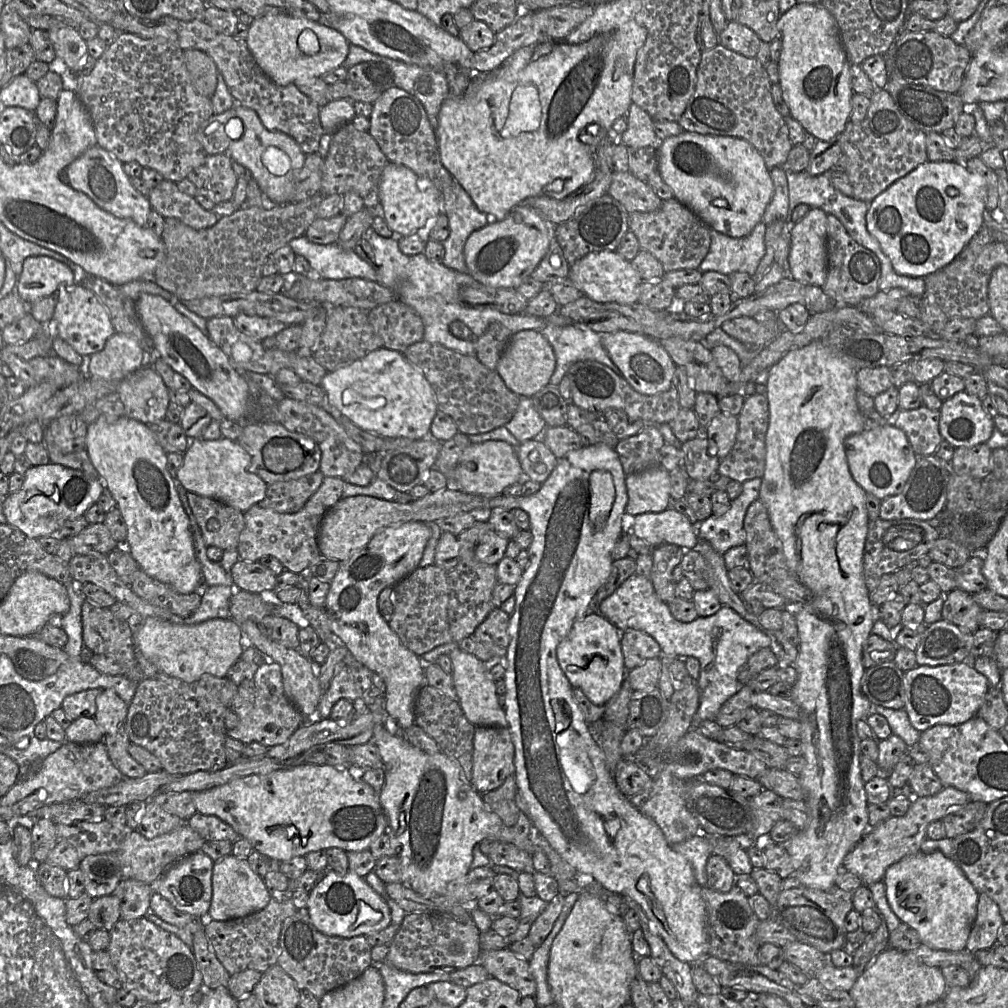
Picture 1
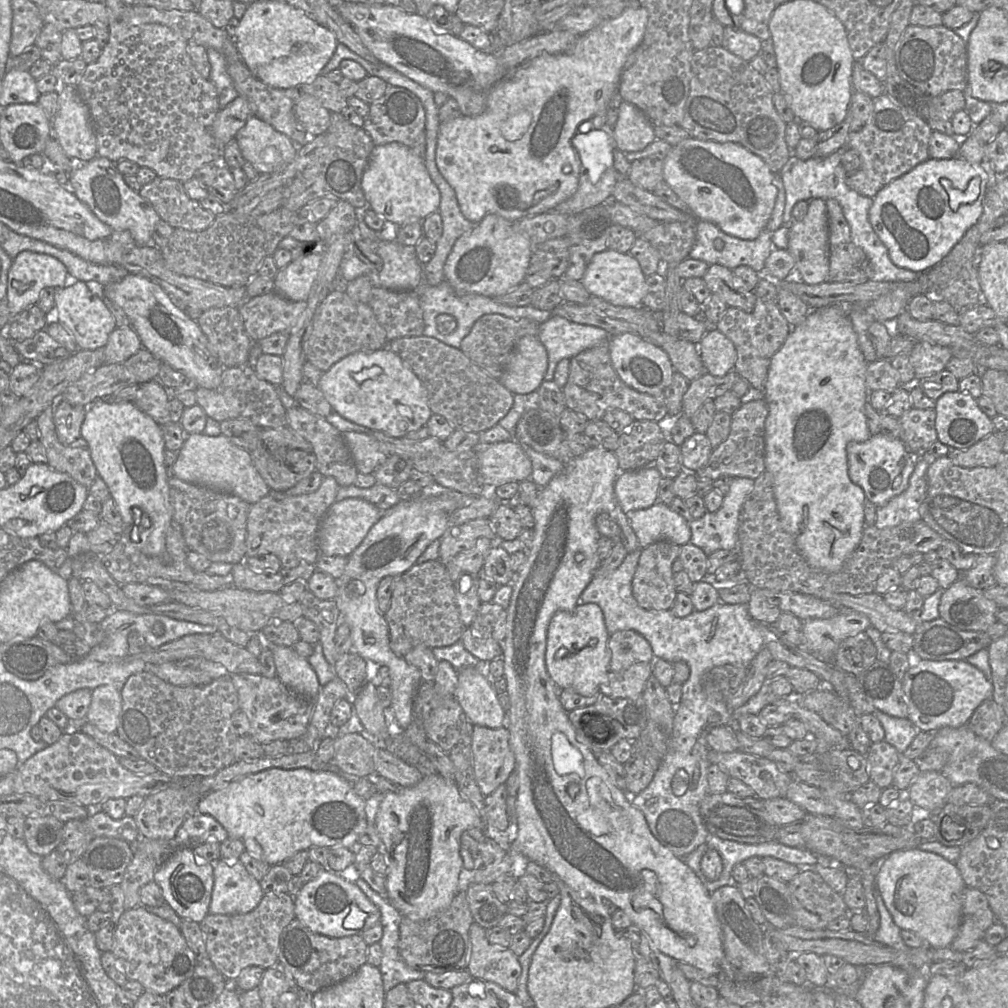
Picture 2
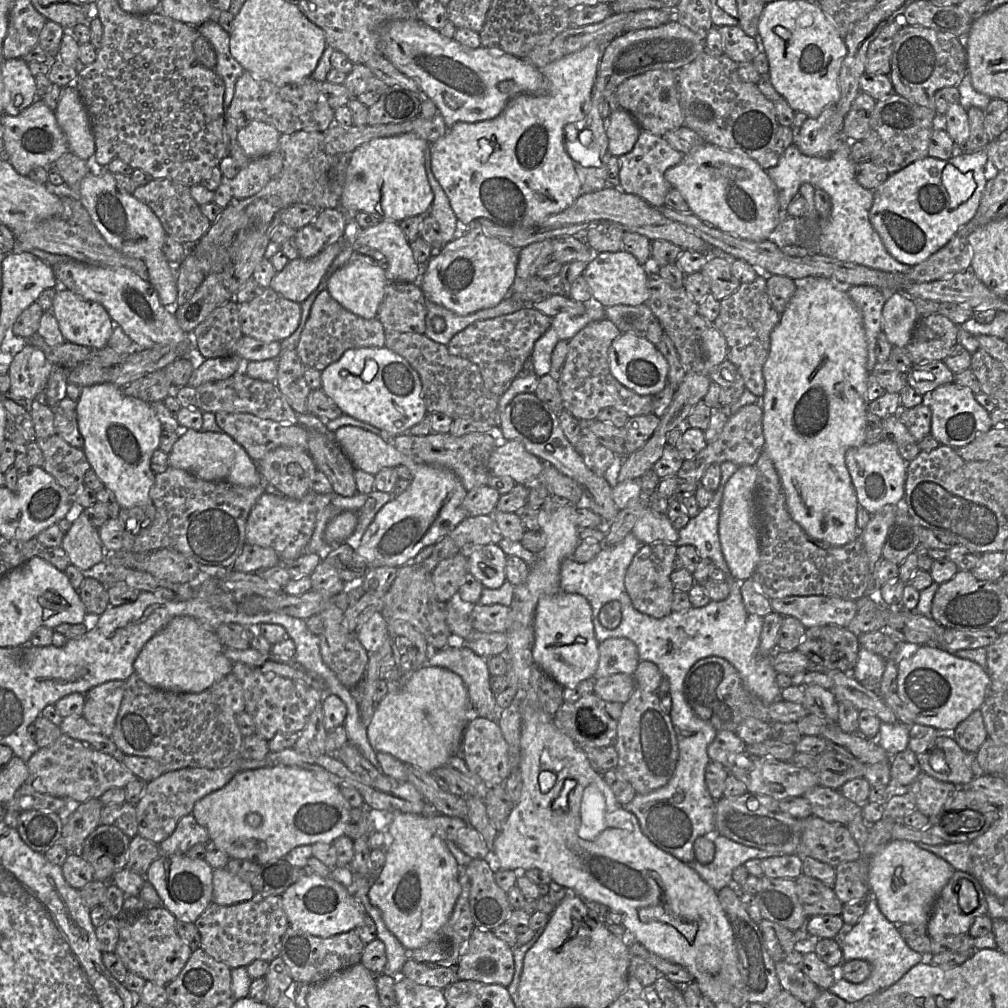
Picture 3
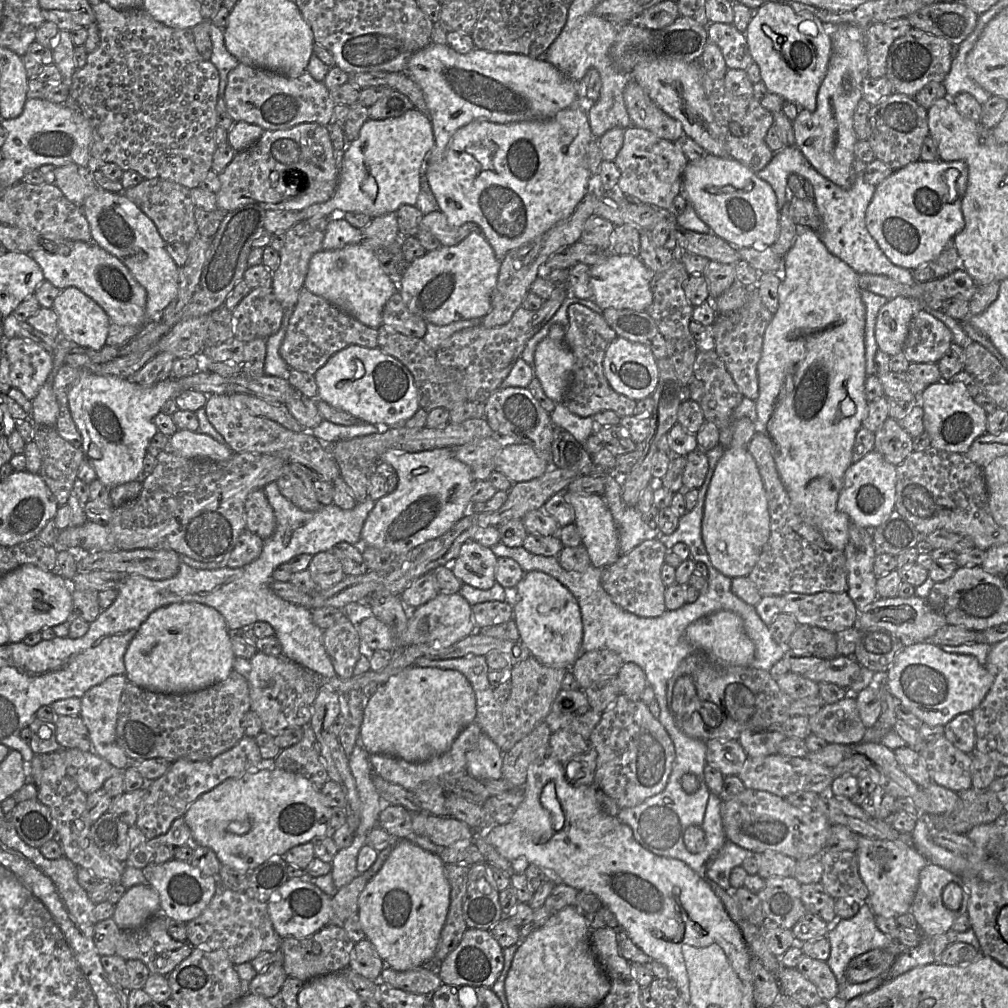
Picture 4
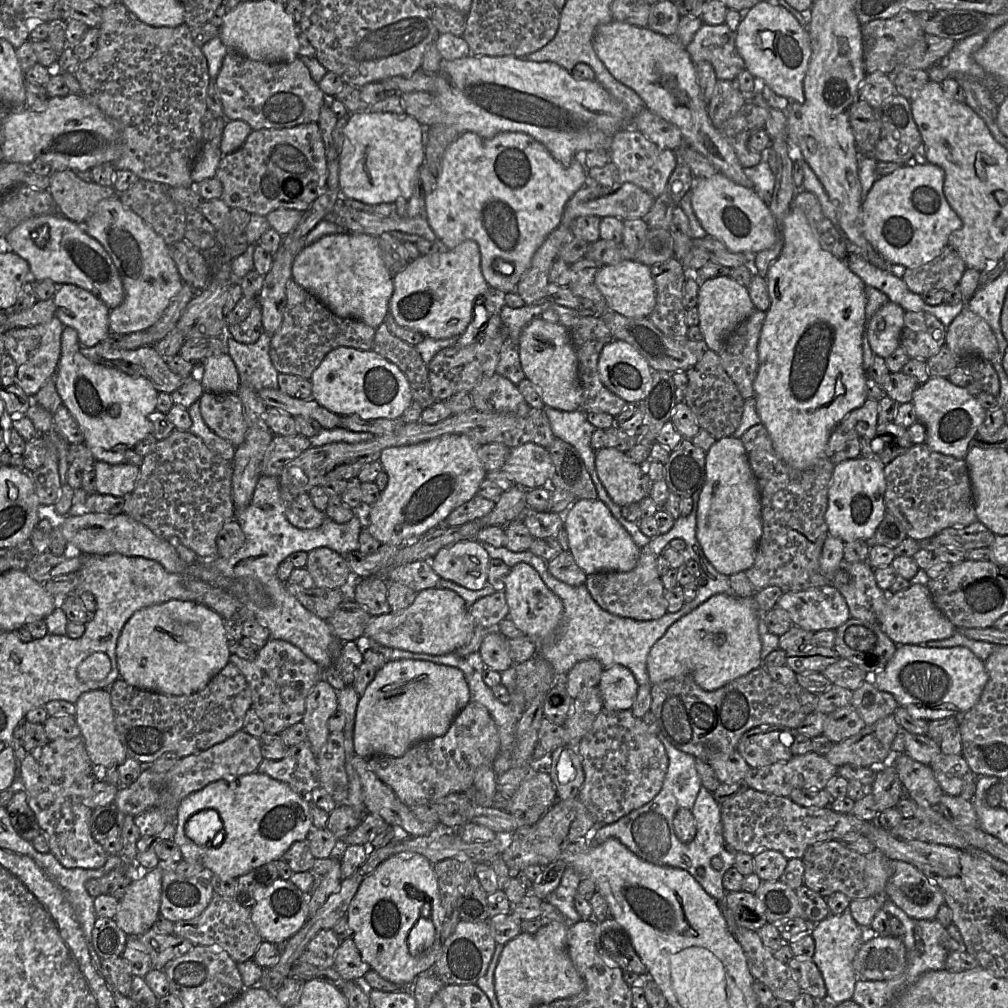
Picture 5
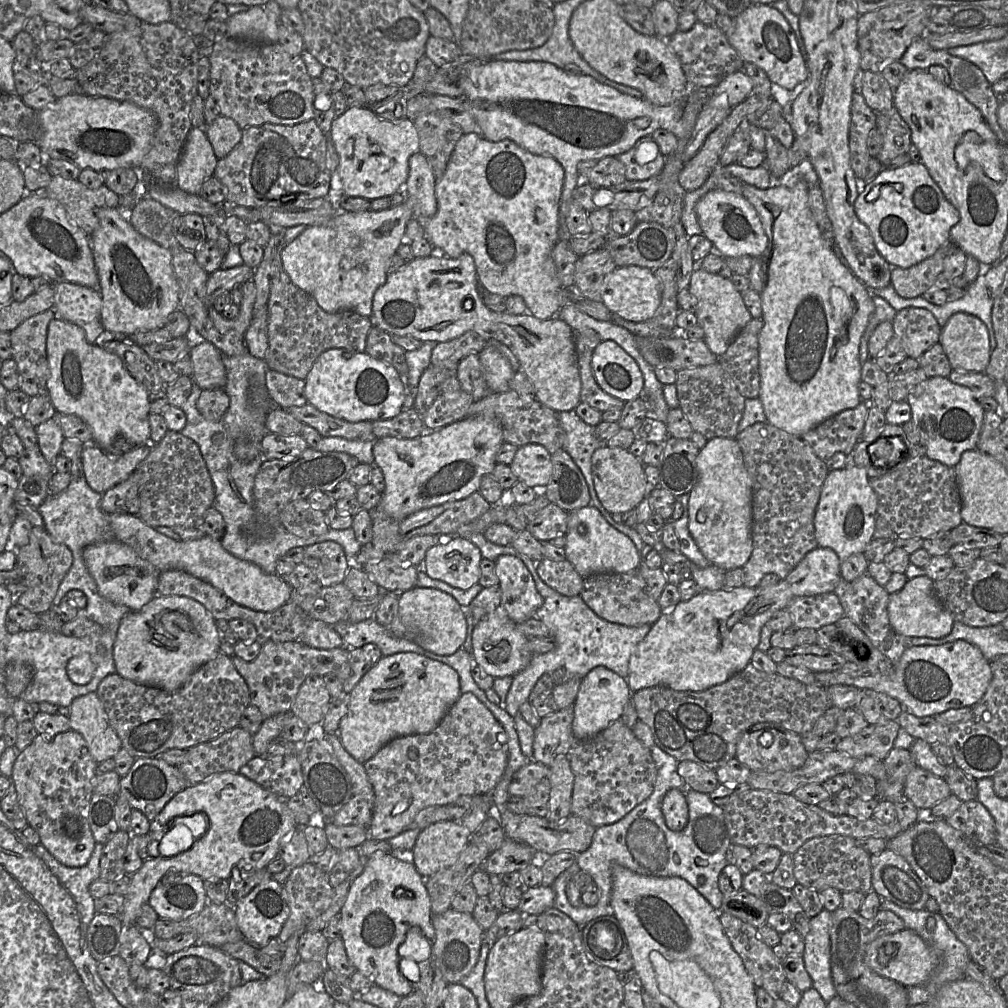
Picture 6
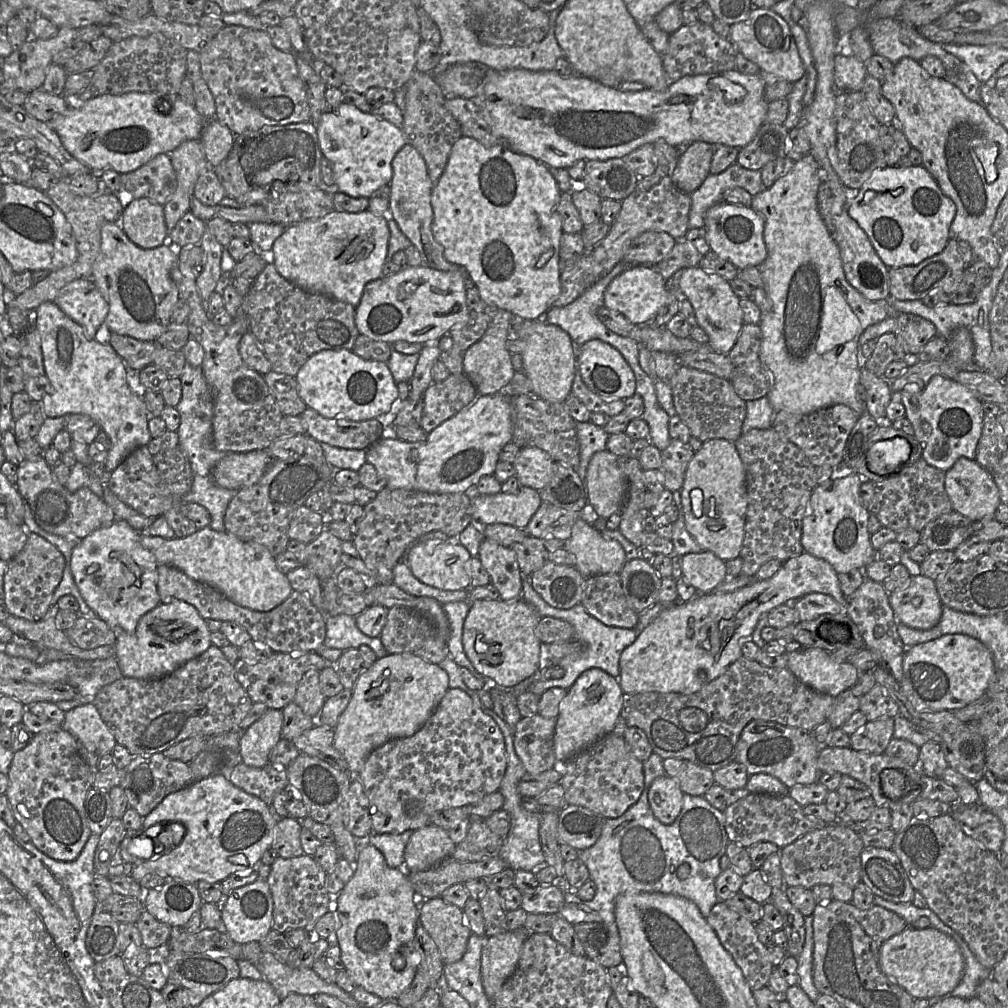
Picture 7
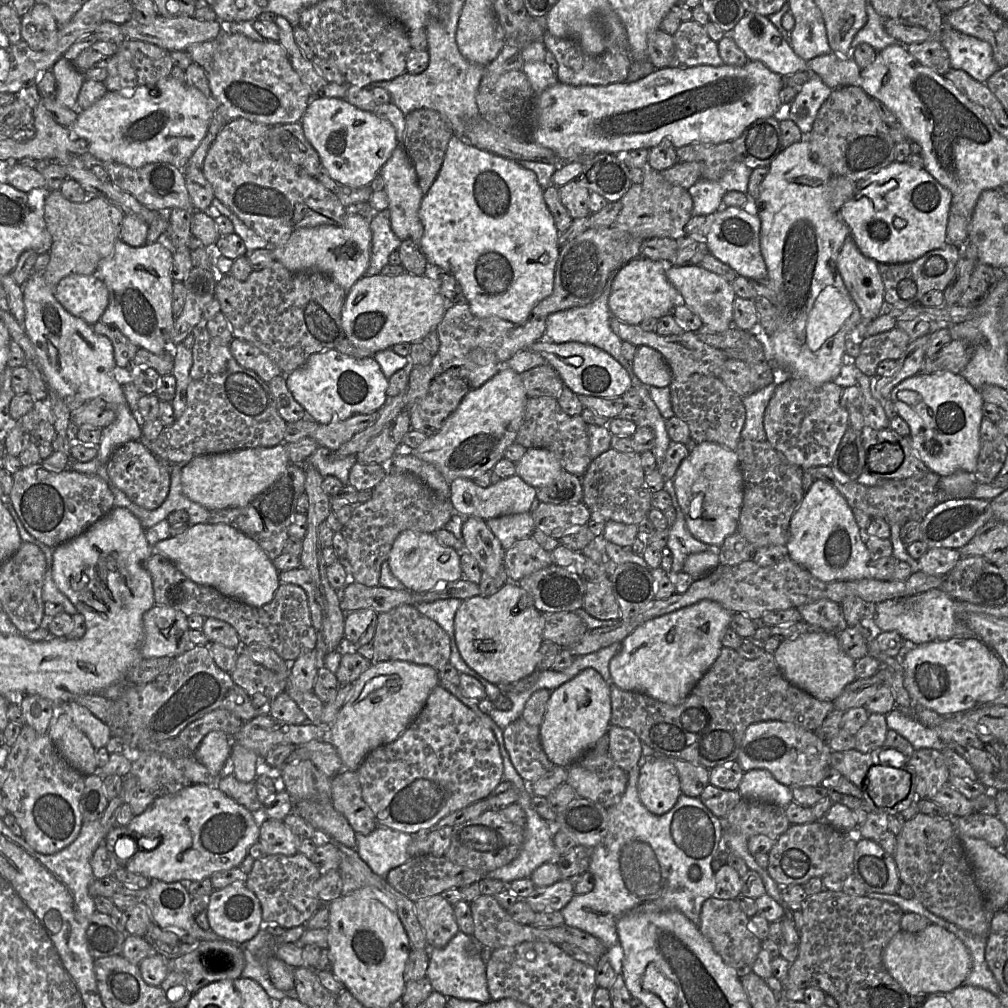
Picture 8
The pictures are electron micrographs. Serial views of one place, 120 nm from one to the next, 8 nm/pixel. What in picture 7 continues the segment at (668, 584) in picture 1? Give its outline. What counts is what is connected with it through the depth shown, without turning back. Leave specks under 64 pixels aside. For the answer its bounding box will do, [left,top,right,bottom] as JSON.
[580,574,639,629]

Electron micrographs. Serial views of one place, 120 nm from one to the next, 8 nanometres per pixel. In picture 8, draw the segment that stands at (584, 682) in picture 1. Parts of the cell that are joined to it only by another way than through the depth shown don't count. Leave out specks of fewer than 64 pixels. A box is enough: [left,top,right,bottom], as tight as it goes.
[462,517,506,577]

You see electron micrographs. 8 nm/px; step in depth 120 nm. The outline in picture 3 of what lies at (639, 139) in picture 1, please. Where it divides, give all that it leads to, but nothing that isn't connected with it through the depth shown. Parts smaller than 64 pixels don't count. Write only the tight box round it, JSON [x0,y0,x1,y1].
[606,108,640,157]

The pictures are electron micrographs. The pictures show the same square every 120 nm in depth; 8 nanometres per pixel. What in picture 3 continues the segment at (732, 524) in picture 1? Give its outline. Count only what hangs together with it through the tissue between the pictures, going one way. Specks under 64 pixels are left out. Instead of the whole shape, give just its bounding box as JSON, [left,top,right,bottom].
[675,461,738,578]

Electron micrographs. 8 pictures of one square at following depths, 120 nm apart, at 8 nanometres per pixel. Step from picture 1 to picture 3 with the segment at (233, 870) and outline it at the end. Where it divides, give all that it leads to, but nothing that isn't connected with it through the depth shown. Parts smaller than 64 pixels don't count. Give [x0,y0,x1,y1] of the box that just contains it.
[212,868,255,906]

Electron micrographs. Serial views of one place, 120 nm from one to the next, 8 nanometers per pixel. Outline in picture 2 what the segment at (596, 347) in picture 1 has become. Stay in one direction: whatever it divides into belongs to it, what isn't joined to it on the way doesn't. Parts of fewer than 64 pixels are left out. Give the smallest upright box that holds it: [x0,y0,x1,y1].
[538,315,610,381]

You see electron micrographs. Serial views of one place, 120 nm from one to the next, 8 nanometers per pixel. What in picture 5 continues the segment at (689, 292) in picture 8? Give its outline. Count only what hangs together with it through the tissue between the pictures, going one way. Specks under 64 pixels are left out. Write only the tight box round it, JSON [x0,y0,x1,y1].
[698,276,755,353]

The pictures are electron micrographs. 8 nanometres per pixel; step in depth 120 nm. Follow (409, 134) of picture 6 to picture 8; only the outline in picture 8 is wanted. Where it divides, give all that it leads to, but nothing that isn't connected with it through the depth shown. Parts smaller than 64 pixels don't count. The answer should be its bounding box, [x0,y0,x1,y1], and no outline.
[300,96,399,188]

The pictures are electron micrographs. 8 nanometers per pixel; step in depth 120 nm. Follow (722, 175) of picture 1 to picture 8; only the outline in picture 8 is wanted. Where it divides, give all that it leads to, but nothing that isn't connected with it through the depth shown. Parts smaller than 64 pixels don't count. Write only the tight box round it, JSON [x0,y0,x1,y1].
[704,207,768,280]

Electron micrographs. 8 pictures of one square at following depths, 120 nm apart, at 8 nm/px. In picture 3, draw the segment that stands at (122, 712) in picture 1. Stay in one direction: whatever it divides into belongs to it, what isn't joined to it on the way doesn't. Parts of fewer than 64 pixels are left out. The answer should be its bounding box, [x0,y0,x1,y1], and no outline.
[83,680,125,737]

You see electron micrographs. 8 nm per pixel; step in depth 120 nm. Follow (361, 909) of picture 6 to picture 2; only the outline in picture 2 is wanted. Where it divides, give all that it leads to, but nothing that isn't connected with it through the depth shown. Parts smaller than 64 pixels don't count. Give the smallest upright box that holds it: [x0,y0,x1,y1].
[375,774,515,921]

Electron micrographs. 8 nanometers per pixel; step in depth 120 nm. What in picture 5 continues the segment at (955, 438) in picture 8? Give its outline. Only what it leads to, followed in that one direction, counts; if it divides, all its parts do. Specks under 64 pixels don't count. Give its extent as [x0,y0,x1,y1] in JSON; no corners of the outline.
[911,377,986,459]

